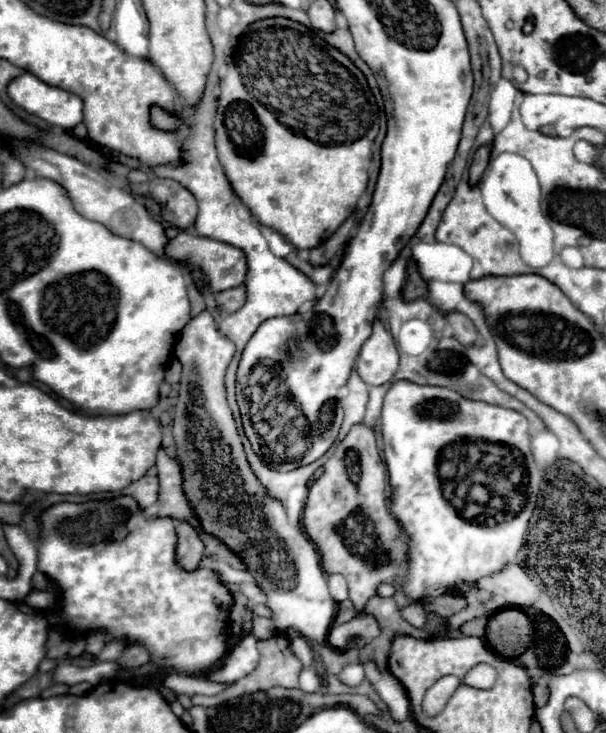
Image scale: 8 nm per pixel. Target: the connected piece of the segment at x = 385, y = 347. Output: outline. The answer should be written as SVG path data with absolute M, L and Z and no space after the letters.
M379 318L373 322L373 334L363 344L355 366L359 376L373 386L391 382L395 376L399 366L399 352L395 350L393 336Z

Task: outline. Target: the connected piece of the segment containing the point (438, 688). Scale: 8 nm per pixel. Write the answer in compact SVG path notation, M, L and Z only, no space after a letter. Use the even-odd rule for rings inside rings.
M443 676L441 680L437 680L437 684L427 692L425 700L423 700L423 710L427 712L427 716L435 716L443 710L443 704L449 698L449 692L455 690L459 686L459 678L457 676Z

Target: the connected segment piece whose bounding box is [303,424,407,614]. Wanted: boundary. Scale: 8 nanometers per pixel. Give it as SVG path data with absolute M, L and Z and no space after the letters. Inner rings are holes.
M355 424L323 468L323 476L309 488L303 526L311 542L317 544L323 570L345 576L349 600L359 614L363 614L363 606L375 596L375 588L381 582L393 582L407 558L407 544L403 542L399 526L387 512L385 464L377 450L375 432L363 424ZM351 476L359 476L359 480L355 482Z

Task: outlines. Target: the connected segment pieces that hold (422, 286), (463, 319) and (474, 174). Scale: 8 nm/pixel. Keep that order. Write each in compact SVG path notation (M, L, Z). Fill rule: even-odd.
M409 260L409 278L407 278L407 286L403 290L405 300L415 300L415 298L425 298L427 296L427 282L421 278L417 264L413 260Z
M447 312L445 318L447 318L447 322L449 322L451 330L453 330L453 336L455 336L461 344L471 346L471 344L477 342L479 336L477 336L477 332L475 332L475 326L473 326L473 322L471 322L465 314L461 314L461 312Z
M491 144L477 148L477 152L475 152L475 156L473 156L473 164L471 164L471 174L469 174L469 176L471 176L471 178L469 178L471 184L477 184L477 182L481 180L487 164L489 164L489 160L491 160L491 154L493 154L493 146L491 146Z

